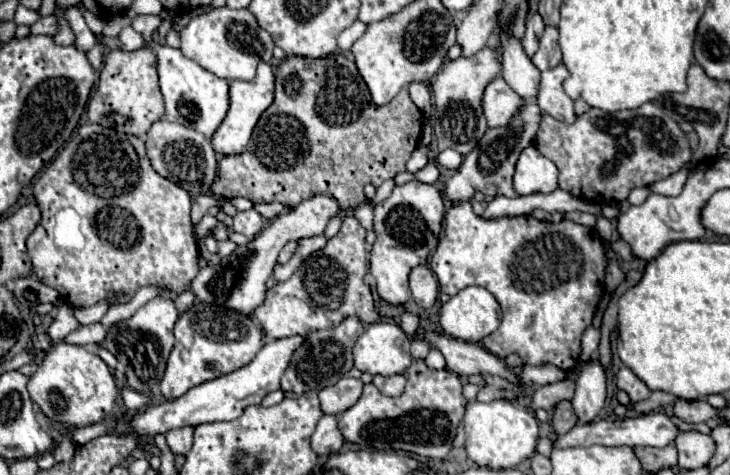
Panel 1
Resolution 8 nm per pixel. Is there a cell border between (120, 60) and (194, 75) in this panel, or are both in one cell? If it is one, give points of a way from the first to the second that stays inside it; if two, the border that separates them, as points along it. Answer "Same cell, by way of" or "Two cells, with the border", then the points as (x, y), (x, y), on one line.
Two cells, with the border (154, 46), (154, 51), (156, 53), (157, 58), (157, 79), (159, 79), (159, 87), (165, 102), (164, 118)

